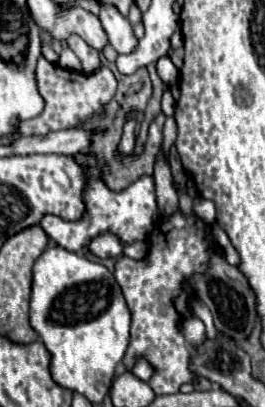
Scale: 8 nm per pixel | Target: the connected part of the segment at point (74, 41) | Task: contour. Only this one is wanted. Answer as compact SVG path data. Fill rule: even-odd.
M71 35L65 43L67 43L67 47L81 59L83 69L85 69L87 73L93 73L93 71L97 71L97 69L101 67L101 63L99 63L99 51L91 49L81 37Z

